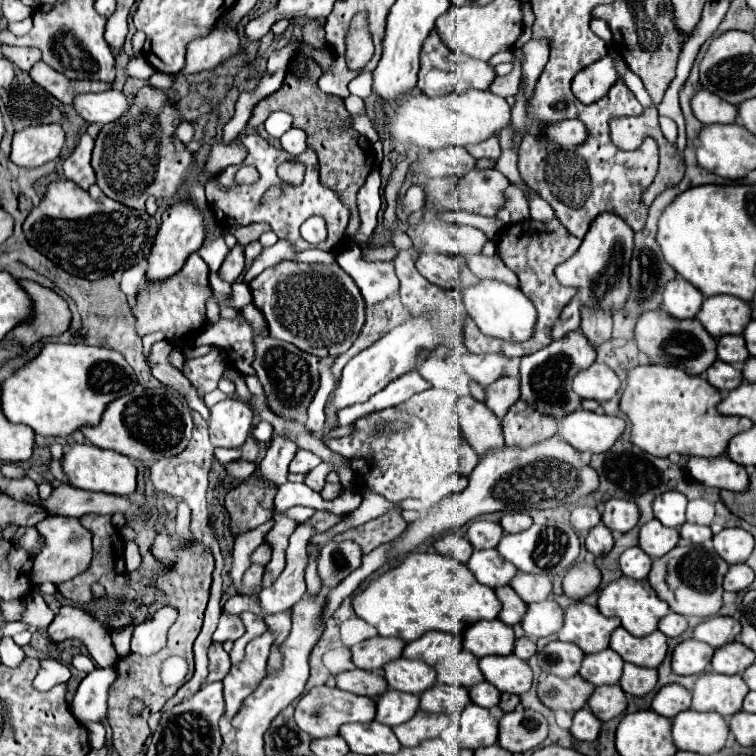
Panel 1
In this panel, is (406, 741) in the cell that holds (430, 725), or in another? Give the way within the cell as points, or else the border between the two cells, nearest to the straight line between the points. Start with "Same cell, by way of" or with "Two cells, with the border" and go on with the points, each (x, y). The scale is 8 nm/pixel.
Same cell, by way of (428, 723)

